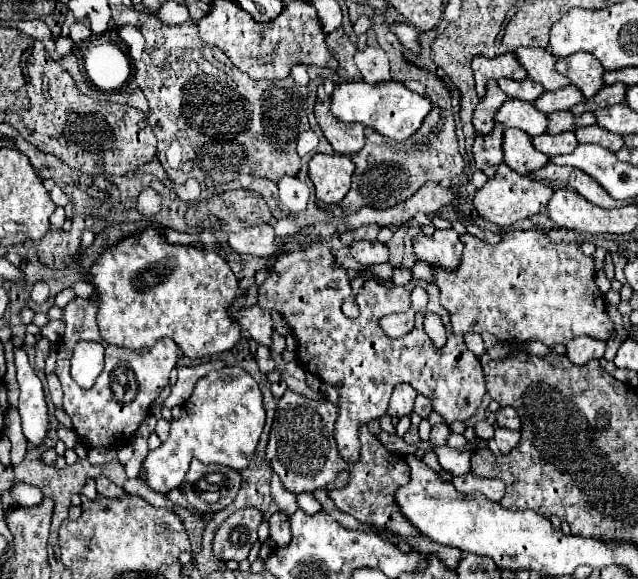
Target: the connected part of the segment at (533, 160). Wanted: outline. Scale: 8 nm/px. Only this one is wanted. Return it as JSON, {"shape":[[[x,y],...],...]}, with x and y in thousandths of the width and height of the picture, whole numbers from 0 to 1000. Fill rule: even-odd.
{"shape":[[[790,223],[790,282],[815,302],[828,302],[859,282],[859,271],[834,254],[831,237],[812,223]]]}

